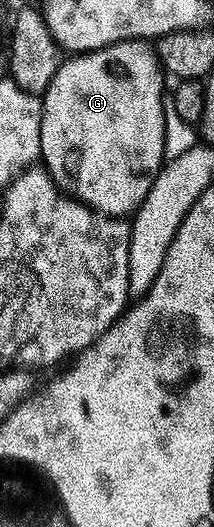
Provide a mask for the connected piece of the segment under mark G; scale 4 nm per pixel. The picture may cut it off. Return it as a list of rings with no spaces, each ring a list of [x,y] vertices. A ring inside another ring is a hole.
[[[123,39],[97,51],[73,54],[61,62],[58,73],[54,73],[54,81],[50,81],[50,85],[44,90],[40,104],[40,159],[48,175],[60,186],[62,191],[67,191],[69,195],[79,199],[81,203],[88,204],[89,207],[101,211],[104,215],[128,217],[135,212],[150,193],[152,182],[166,162],[164,153],[164,109],[166,106],[164,77],[166,78],[166,71],[161,66],[157,48],[151,42],[143,39]]]

